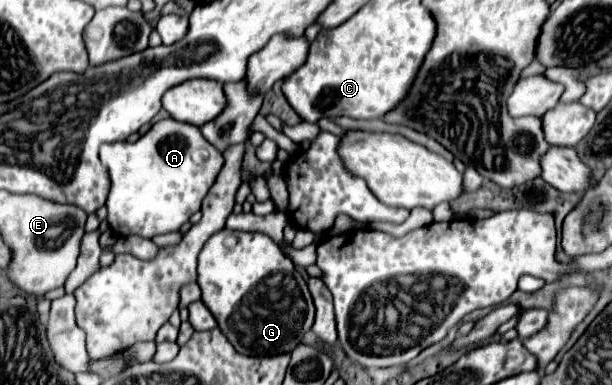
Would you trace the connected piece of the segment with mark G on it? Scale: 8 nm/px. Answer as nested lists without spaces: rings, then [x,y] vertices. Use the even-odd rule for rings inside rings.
[[[229,228],[219,230],[219,234],[211,236],[199,254],[199,288],[201,302],[211,310],[217,320],[217,326],[233,344],[239,354],[245,356],[273,356],[291,352],[297,344],[301,344],[303,334],[313,326],[313,300],[307,288],[305,278],[297,272],[295,264],[279,250],[279,246],[261,232],[235,232]]]

